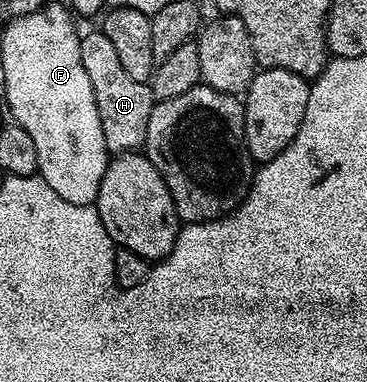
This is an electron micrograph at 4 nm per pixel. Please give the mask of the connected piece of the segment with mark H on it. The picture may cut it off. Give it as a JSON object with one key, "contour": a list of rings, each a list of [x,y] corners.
{"contour":[[[85,32],[80,39],[80,57],[94,90],[95,104],[98,106],[108,151],[120,154],[140,149],[147,134],[147,118],[151,118],[151,110],[155,103],[152,87],[143,82],[135,82],[135,78],[127,75],[127,70],[123,70],[123,65],[119,62],[119,53],[105,32]]]}

